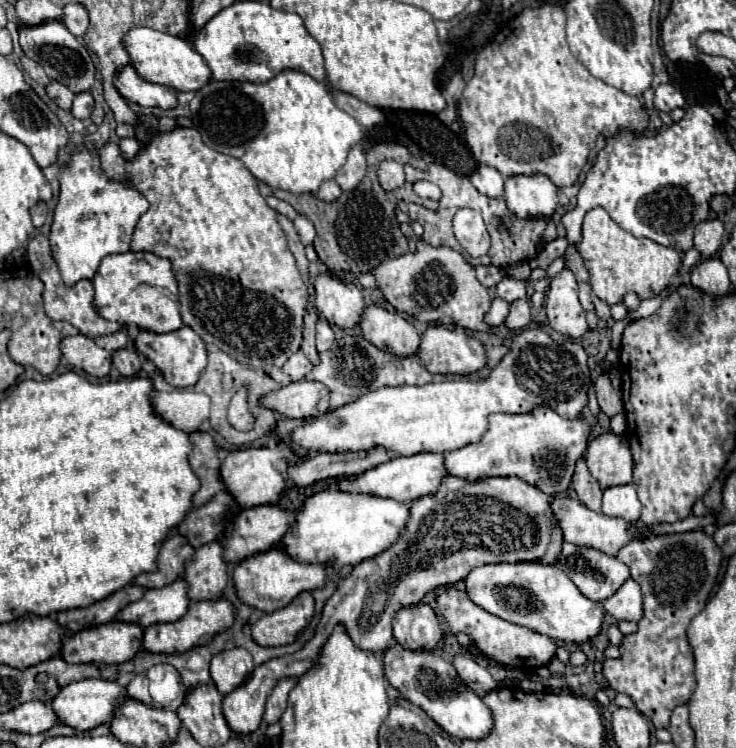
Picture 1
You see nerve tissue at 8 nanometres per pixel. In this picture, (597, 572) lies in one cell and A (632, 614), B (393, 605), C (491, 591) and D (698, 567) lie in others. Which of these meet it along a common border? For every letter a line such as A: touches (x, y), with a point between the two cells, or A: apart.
A: touches (617, 589)
B: touches (559, 553)
C: touches (575, 585)
D: touches (625, 564)

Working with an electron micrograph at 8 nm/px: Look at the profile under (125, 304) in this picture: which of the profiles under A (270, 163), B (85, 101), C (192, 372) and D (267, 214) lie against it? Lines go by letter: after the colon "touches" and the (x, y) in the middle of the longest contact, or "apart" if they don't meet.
A: apart
B: apart
C: touches (161, 332)
D: touches (173, 274)

